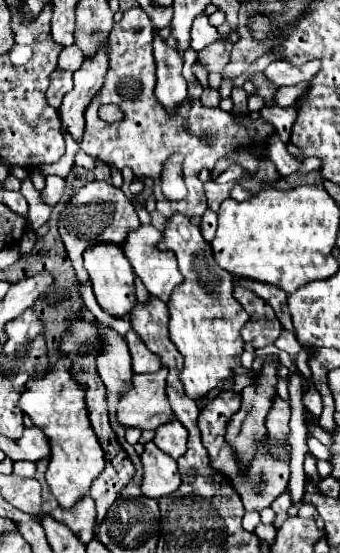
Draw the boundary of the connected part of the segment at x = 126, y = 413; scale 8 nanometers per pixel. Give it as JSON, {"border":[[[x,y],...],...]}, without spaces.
{"border":[[[160,368],[154,374],[134,374],[132,376],[132,390],[122,396],[120,404],[118,404],[118,422],[124,426],[138,426],[142,430],[150,430],[150,428],[158,428],[162,424],[166,424],[168,420],[174,418],[174,412],[168,404],[168,396],[166,396],[166,376],[168,376],[168,368]]]}

